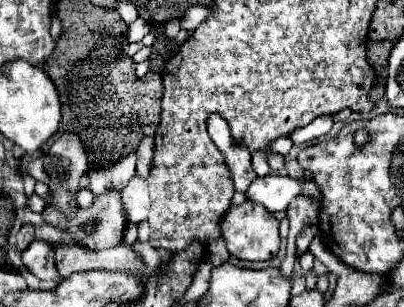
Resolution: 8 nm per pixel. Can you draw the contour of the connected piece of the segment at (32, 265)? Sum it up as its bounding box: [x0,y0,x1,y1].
[23,241,59,279]

